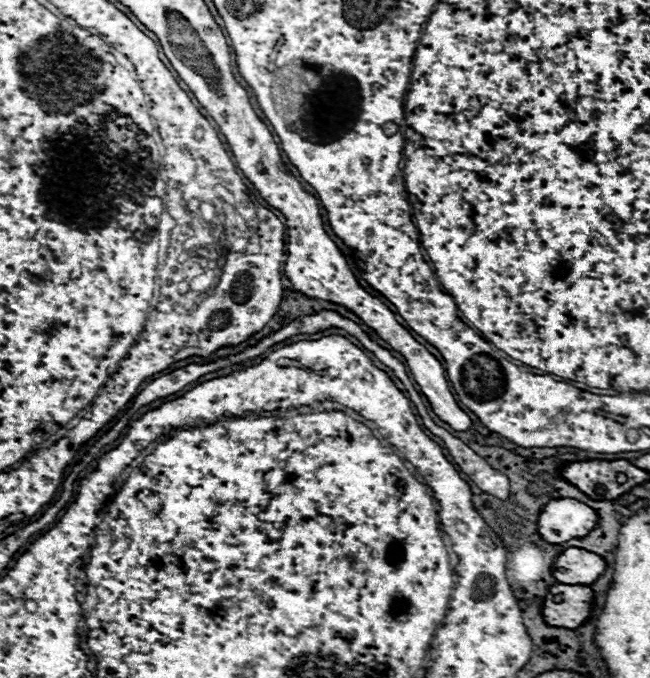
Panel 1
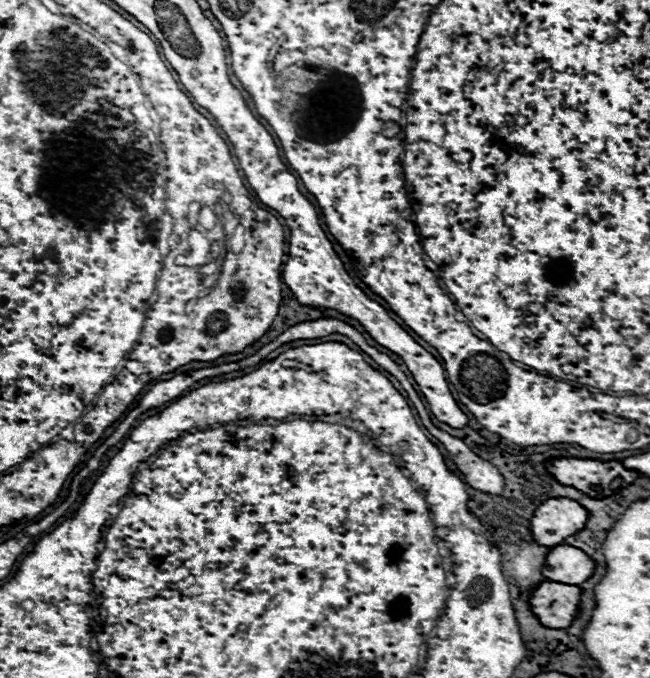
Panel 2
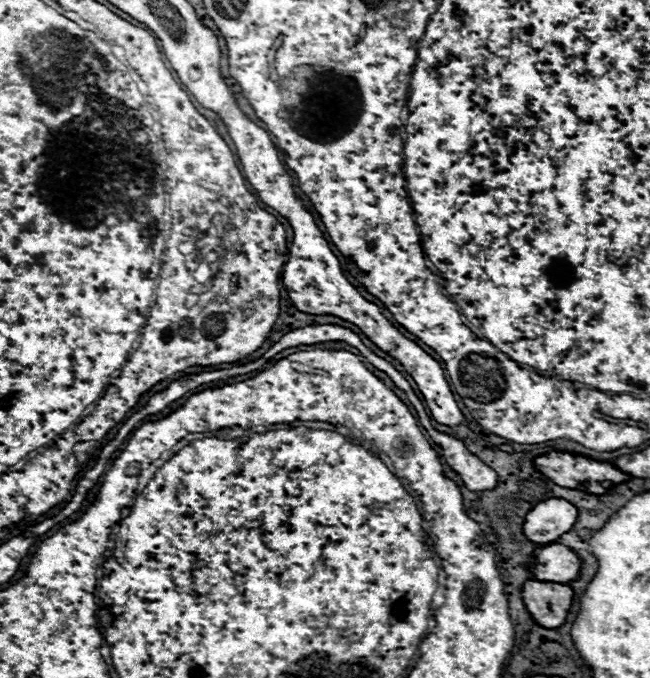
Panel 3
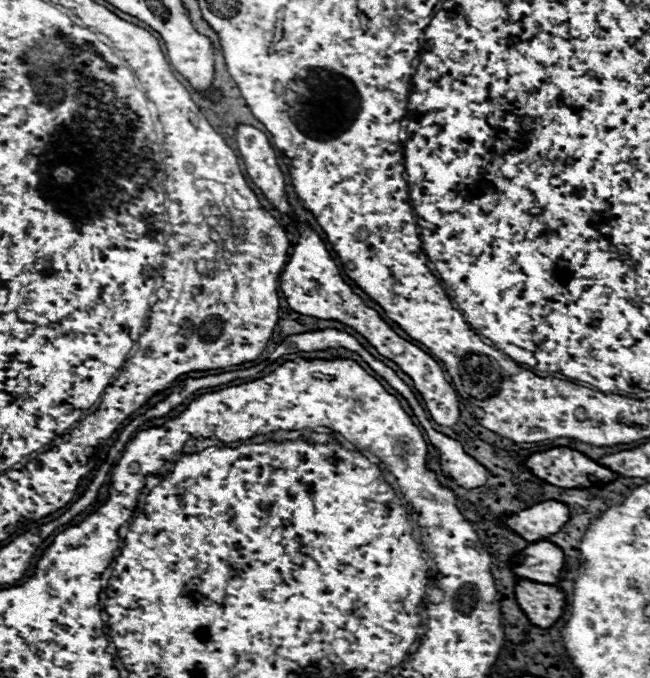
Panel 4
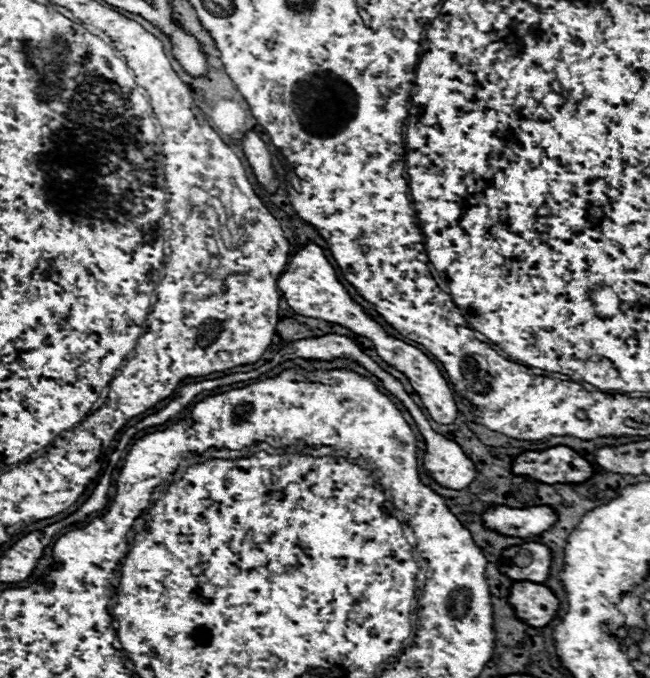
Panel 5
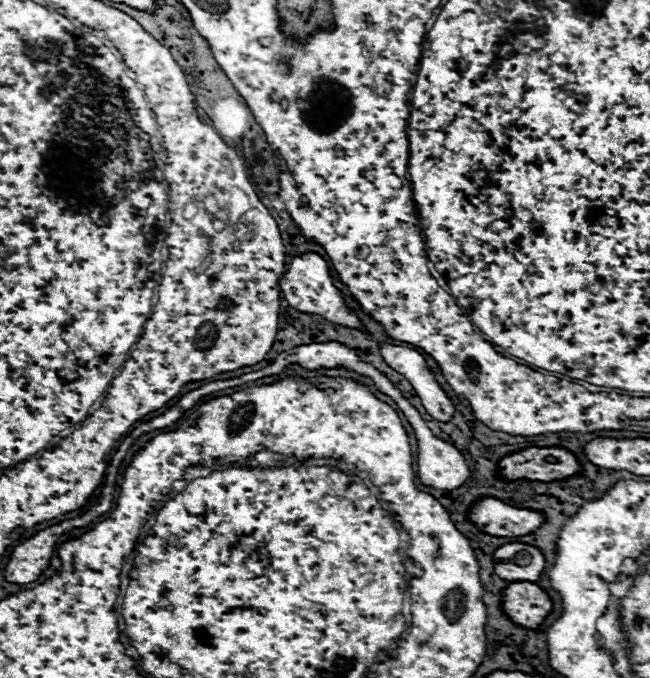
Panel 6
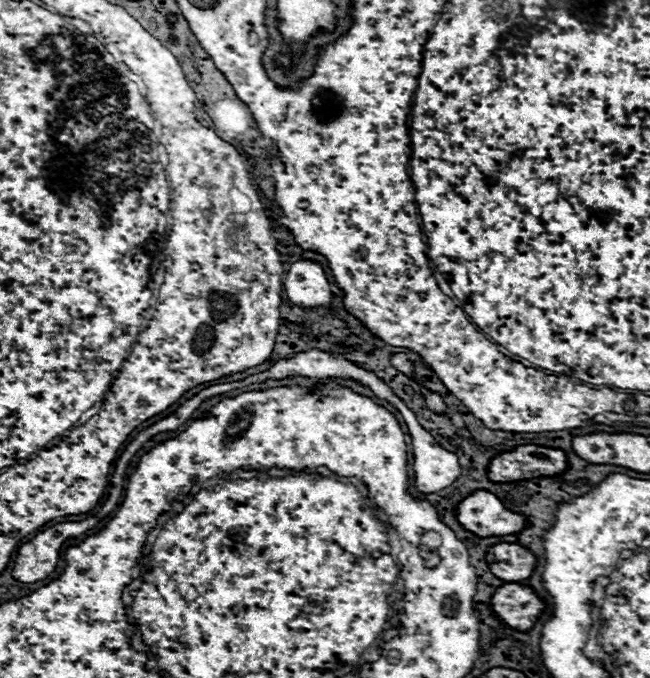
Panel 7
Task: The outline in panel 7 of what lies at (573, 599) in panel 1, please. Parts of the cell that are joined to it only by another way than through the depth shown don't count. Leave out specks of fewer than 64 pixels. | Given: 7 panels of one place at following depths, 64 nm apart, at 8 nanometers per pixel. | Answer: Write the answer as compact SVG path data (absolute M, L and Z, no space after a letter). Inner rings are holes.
M520 582L504 584L492 596L492 612L514 630L530 630L544 608L546 602L530 586Z

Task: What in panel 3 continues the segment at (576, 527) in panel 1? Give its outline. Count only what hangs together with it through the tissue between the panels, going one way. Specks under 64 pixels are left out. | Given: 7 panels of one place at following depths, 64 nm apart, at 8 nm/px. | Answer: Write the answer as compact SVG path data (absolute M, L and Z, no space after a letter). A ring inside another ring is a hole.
M550 498L536 504L528 512L522 530L526 538L534 544L552 544L560 538L560 534L572 530L576 520L578 510L576 506L572 506L572 502L564 502L562 498Z

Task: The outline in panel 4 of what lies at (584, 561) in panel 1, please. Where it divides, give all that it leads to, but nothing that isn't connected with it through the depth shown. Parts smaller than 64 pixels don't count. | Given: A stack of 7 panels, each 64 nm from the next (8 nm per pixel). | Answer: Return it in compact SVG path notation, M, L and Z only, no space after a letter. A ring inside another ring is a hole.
M532 542L524 550L524 558L526 562L514 568L520 578L542 584L556 584L566 572L564 552L552 542Z

